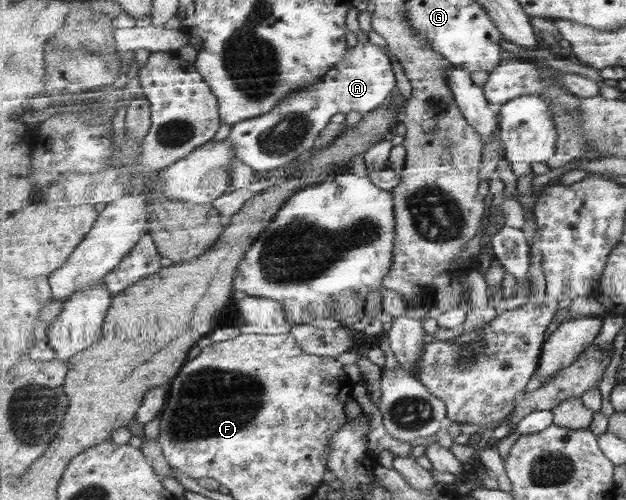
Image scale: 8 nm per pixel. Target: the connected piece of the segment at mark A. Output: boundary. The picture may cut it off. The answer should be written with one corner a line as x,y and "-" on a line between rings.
368,41
357,43
354,48
348,48
346,58
336,64
318,84
293,93
270,113
234,125
227,139
233,142
236,158
252,167
256,173
269,172
310,151
319,133
337,113
374,112
386,105
395,91
396,75
392,58
378,45

